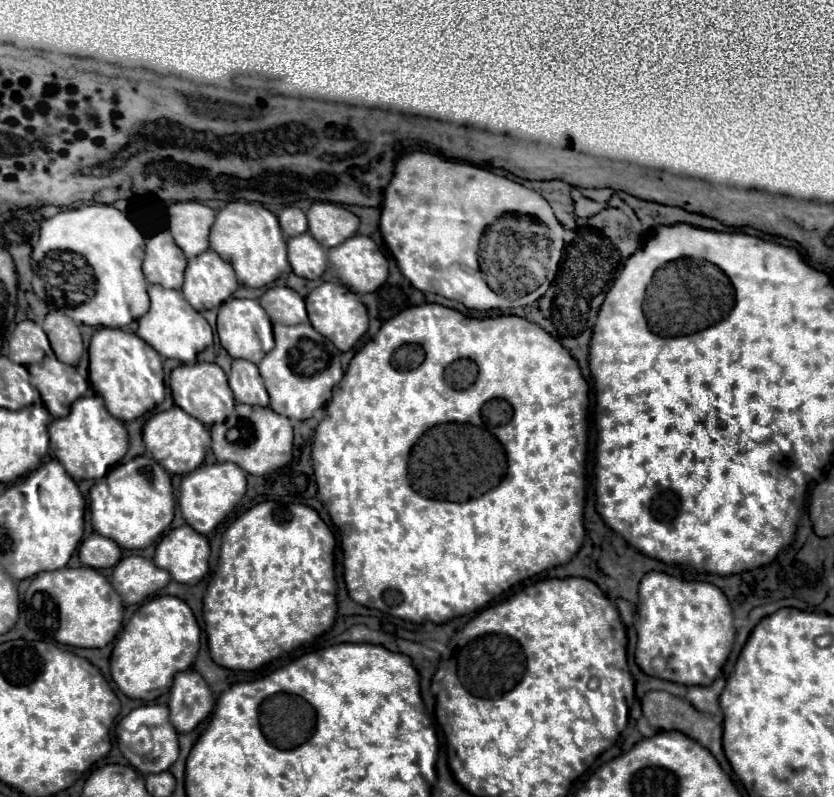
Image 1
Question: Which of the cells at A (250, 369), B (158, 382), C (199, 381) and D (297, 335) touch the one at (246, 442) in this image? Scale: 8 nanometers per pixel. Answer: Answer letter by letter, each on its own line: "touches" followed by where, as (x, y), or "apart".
A: touches (251, 405)
B: apart
C: touches (225, 419)
D: touches (279, 413)

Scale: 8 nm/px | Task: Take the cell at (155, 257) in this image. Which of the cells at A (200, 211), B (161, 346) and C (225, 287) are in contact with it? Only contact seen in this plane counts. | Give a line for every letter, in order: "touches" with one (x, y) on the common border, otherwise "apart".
A: touches (176, 244)
B: touches (164, 287)
C: touches (183, 274)

